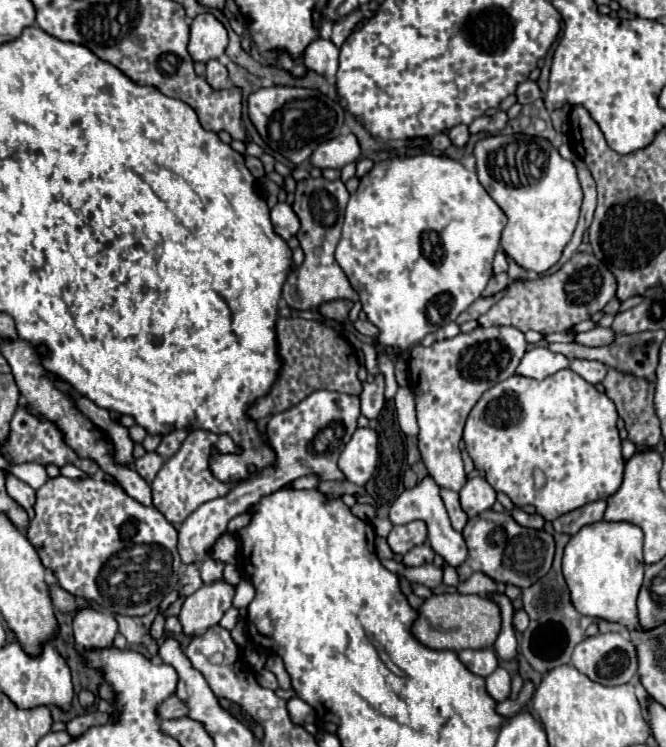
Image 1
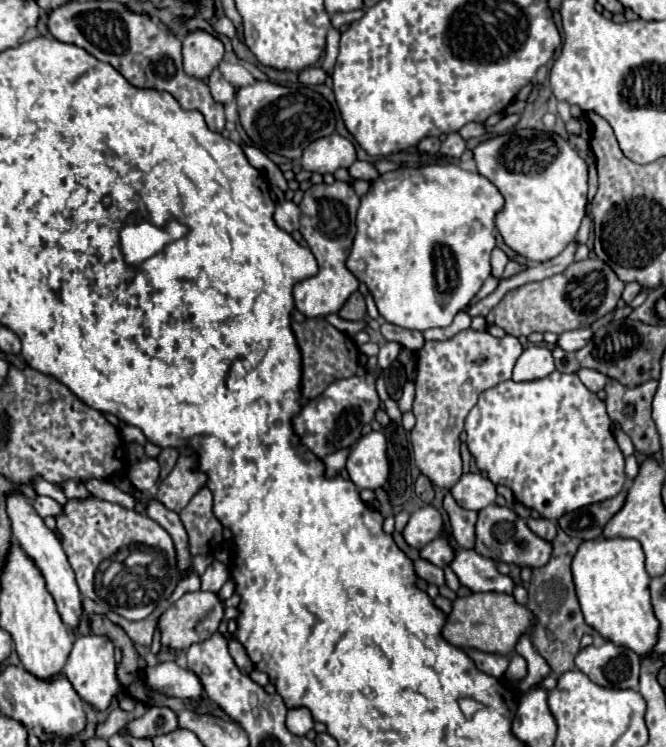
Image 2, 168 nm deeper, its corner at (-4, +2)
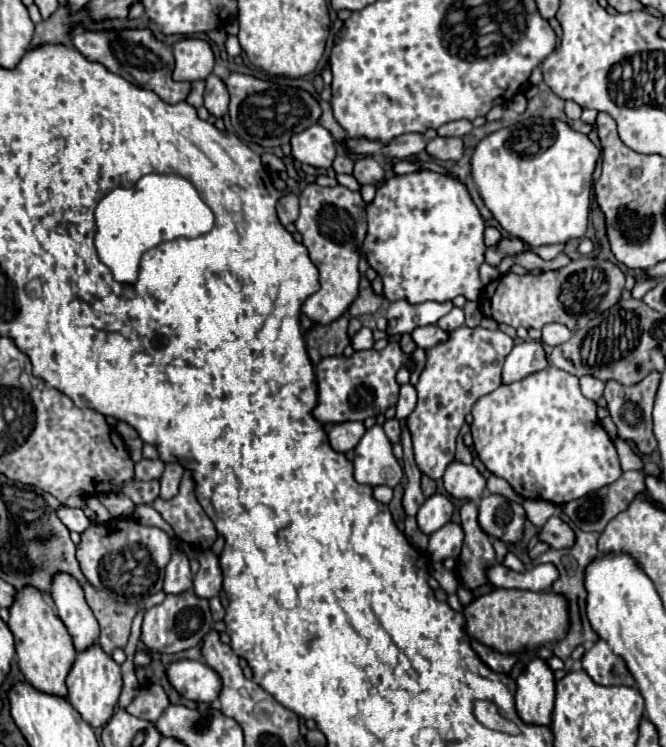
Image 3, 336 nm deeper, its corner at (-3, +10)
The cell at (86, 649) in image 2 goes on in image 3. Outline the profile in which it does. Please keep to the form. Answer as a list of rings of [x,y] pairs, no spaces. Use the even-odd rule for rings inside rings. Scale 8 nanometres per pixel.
[[[95,644],[77,654],[77,660],[67,676],[67,688],[69,688],[67,700],[91,728],[99,728],[99,726],[107,724],[107,720],[115,714],[121,686],[123,686],[123,680],[121,680],[119,666],[115,664],[115,660],[111,656],[107,656],[101,650],[101,646]]]

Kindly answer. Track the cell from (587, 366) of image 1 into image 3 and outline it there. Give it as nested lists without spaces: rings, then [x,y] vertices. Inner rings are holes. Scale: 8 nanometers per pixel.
[[[583,376],[581,378],[581,392],[583,392],[585,398],[589,398],[593,402],[597,402],[603,396],[603,388],[605,388],[605,384],[601,380],[593,378],[593,376]]]

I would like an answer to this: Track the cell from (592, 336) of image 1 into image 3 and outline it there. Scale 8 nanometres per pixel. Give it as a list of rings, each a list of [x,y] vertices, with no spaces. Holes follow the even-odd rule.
[[[545,324],[541,328],[541,332],[543,332],[541,342],[549,344],[549,346],[559,346],[571,338],[571,332],[563,324]]]

